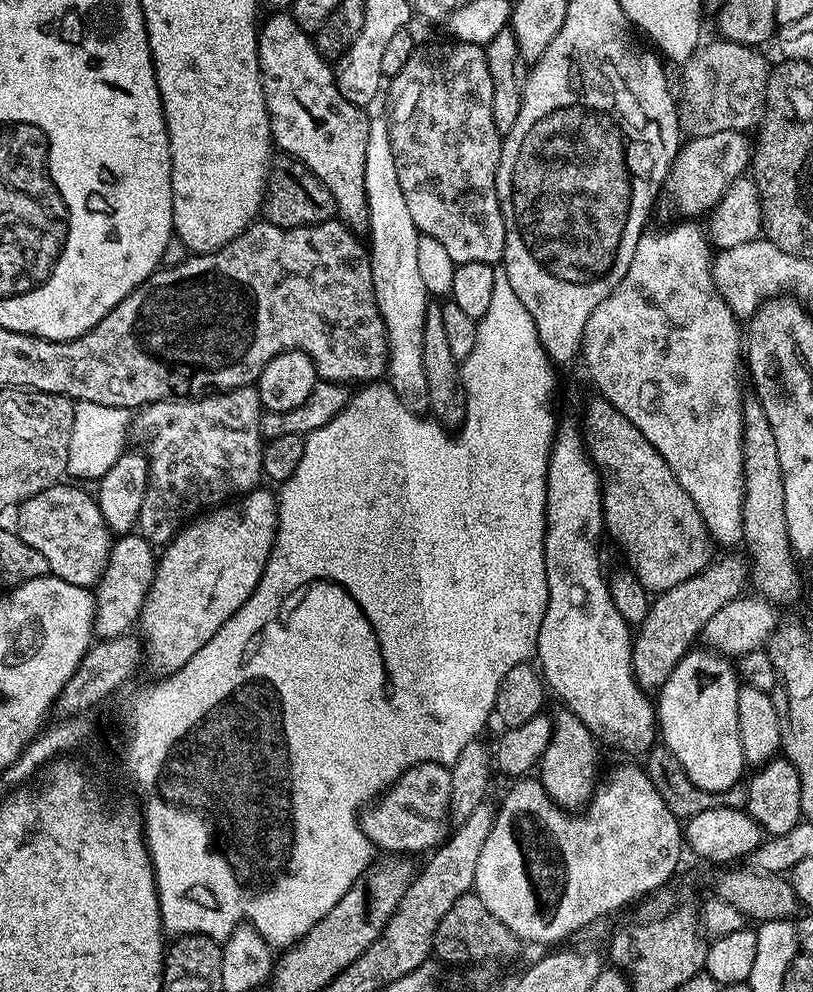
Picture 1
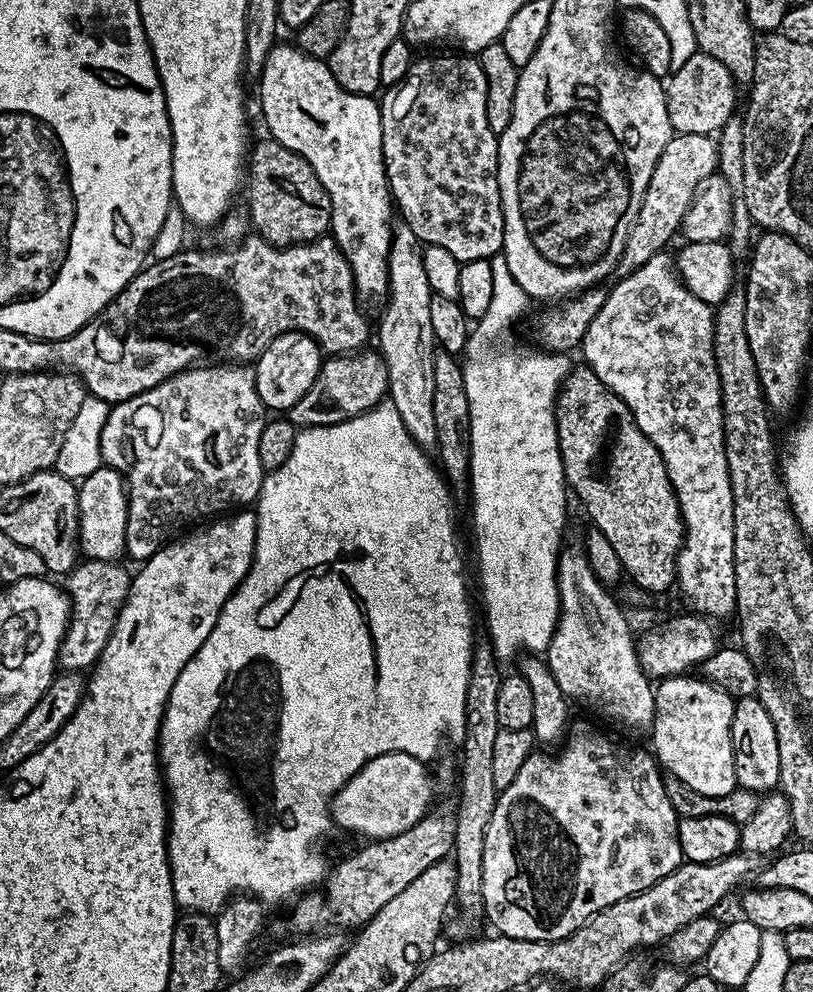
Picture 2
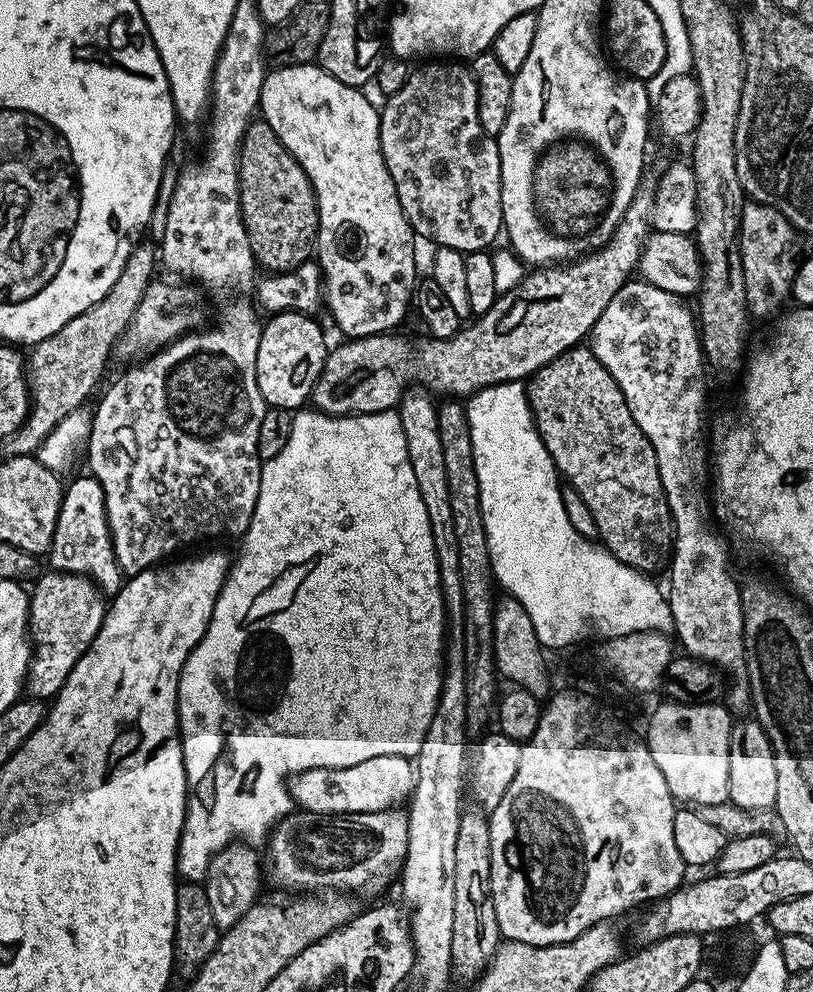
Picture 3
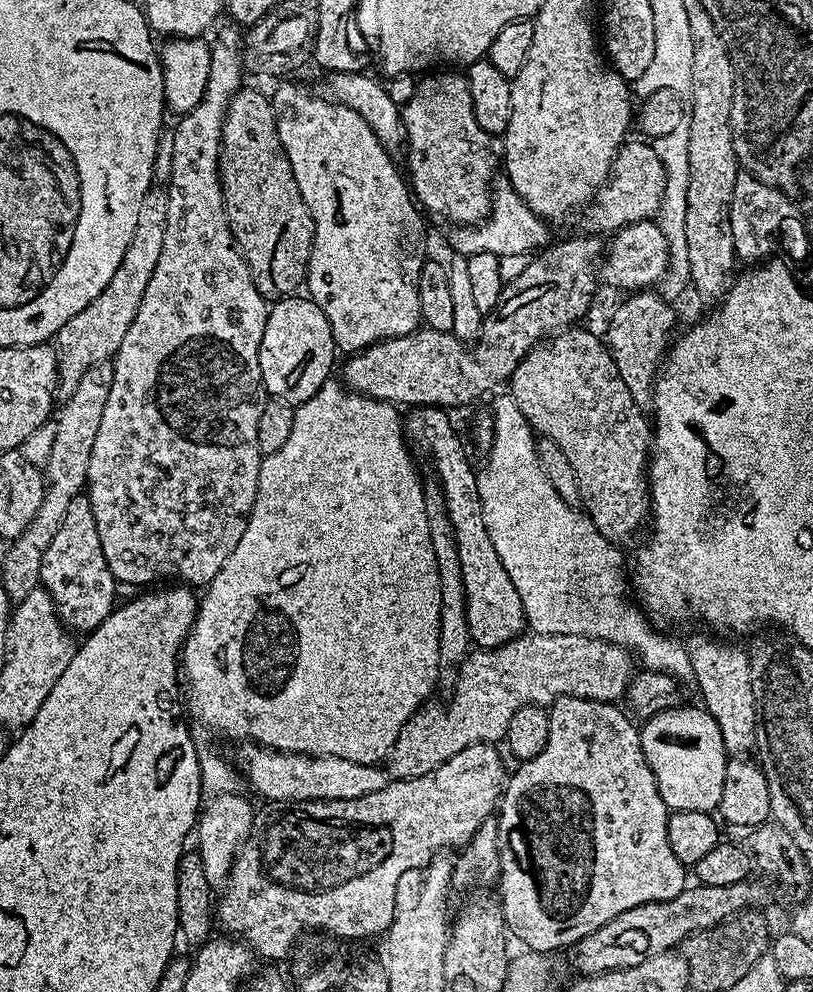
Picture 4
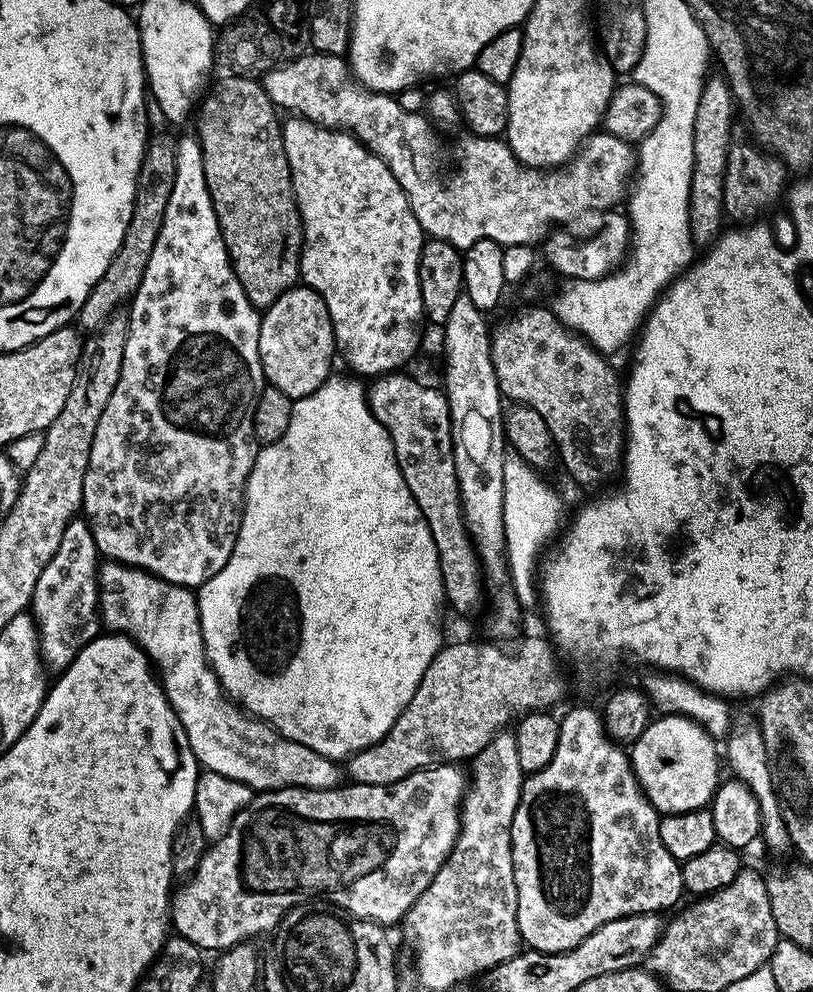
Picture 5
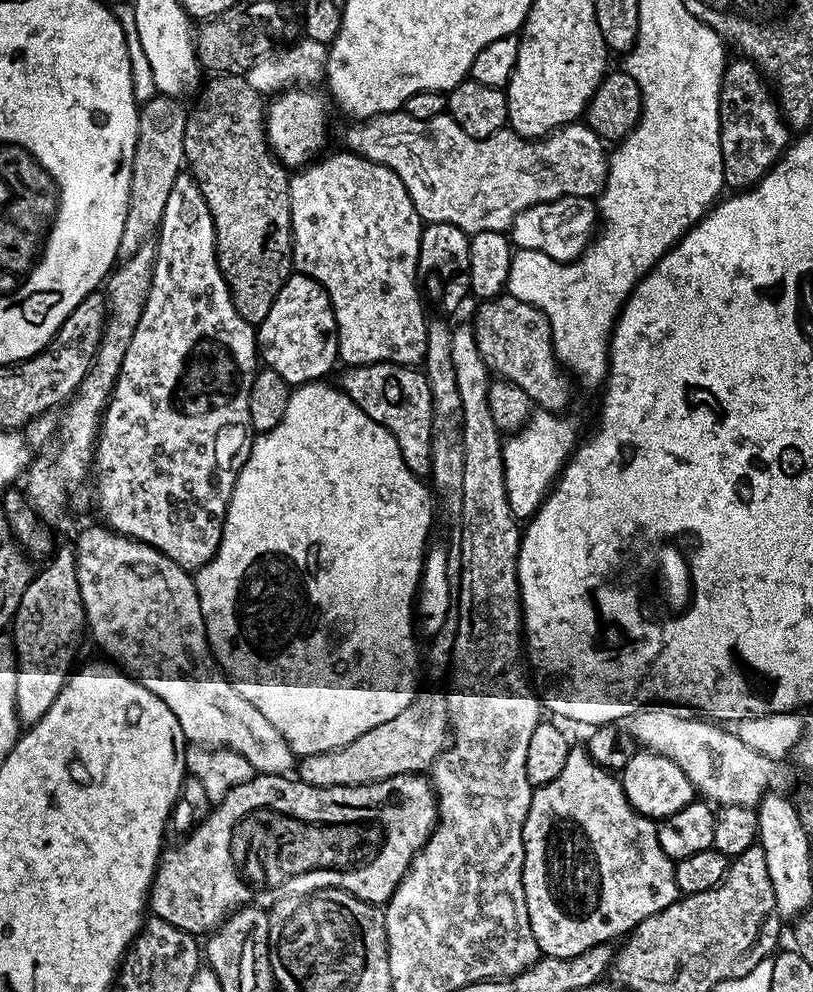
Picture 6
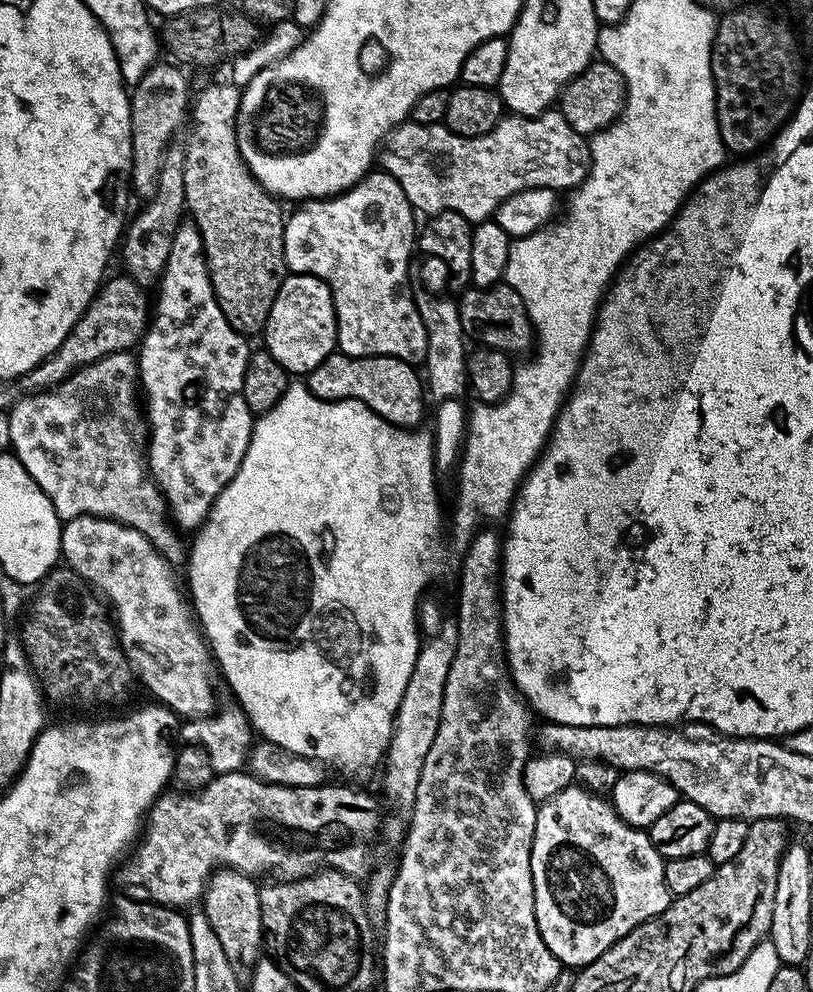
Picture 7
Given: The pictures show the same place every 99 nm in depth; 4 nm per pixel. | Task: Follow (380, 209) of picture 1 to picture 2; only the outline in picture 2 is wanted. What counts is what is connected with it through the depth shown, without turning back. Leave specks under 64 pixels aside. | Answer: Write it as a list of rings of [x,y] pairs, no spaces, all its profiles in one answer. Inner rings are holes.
[[[397,223],[388,251],[388,298],[379,313],[378,351],[388,371],[387,399],[392,408],[398,410],[398,418],[402,418],[406,434],[410,434],[418,447],[425,450],[435,449],[438,438],[434,426],[434,358],[438,345],[434,338],[434,326],[430,326],[430,298],[433,294],[426,278],[420,241],[408,224]]]

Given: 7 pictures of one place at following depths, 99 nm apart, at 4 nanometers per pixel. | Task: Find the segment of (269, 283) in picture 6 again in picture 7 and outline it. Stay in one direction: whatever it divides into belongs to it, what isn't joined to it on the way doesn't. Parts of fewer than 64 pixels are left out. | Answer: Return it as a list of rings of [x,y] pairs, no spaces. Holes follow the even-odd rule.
[[[231,82],[225,84],[208,84],[200,93],[195,93],[190,104],[190,119],[186,124],[188,130],[188,140],[184,144],[184,181],[186,182],[186,198],[184,206],[191,223],[195,224],[204,247],[204,261],[208,263],[208,277],[212,283],[214,294],[218,298],[218,306],[222,306],[222,314],[226,314],[226,322],[234,326],[236,332],[242,333],[246,338],[259,337],[263,333],[266,322],[270,318],[270,306],[274,306],[274,298],[278,298],[278,290],[282,286],[286,275],[286,265],[284,263],[284,221],[285,213],[280,213],[281,201],[275,196],[271,196],[263,186],[250,174],[246,162],[240,157],[240,147],[236,145],[236,116],[240,112],[241,89]]]

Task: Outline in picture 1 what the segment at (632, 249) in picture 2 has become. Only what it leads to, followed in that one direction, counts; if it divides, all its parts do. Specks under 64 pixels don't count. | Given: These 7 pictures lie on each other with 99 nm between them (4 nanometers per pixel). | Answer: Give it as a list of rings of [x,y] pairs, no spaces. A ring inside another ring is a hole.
[[[718,130],[718,134],[692,136],[689,144],[681,143],[666,181],[666,196],[668,192],[669,198],[676,200],[677,210],[684,215],[681,217],[711,213],[732,183],[749,171],[754,144],[744,136],[740,130]]]

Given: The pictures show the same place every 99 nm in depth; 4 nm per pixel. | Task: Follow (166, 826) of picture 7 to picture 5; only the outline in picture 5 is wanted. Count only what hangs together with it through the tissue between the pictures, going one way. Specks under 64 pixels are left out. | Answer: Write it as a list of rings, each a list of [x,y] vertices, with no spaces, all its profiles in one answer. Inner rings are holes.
[[[455,763],[435,764],[431,768],[418,770],[401,781],[390,785],[362,785],[349,783],[349,788],[337,786],[335,788],[275,788],[273,792],[261,792],[253,795],[243,810],[232,819],[231,826],[221,840],[215,841],[204,853],[202,862],[198,862],[198,870],[189,876],[173,891],[170,897],[170,924],[175,935],[184,936],[194,946],[198,946],[205,953],[219,954],[225,948],[233,948],[236,944],[243,944],[245,940],[260,938],[263,932],[275,933],[292,908],[305,902],[315,901],[315,896],[325,896],[329,905],[335,906],[350,916],[357,916],[363,920],[372,920],[376,924],[393,926],[400,924],[410,906],[416,901],[418,883],[427,886],[436,877],[436,871],[444,864],[444,859],[450,854],[454,842],[460,833],[460,806],[466,791],[466,772],[463,767]]]

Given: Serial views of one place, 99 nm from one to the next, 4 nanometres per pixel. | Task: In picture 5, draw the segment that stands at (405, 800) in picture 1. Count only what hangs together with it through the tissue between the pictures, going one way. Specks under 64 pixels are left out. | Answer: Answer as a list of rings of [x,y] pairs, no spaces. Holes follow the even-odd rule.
[[[115,562],[101,563],[98,569],[100,582],[100,618],[105,629],[129,636],[148,655],[158,679],[164,685],[164,693],[194,750],[196,763],[201,769],[234,778],[248,784],[257,793],[273,792],[275,788],[335,788],[341,783],[342,768],[328,756],[302,746],[302,742],[288,740],[270,724],[247,713],[239,703],[233,702],[220,685],[219,678],[208,664],[200,625],[200,601],[191,588],[166,582],[141,568]]]

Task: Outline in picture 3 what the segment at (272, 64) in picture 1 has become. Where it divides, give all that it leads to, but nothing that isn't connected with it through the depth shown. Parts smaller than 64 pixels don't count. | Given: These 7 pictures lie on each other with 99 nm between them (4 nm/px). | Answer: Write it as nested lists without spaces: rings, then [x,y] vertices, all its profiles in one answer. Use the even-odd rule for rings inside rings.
[[[288,62],[285,63],[285,68],[276,68],[267,73],[262,82],[262,94],[260,95],[260,106],[259,111],[262,113],[262,119],[274,130],[274,134],[278,134],[278,138],[282,142],[282,146],[286,146],[286,150],[297,160],[298,163],[302,166],[302,170],[306,174],[306,178],[310,178],[312,183],[312,189],[316,195],[316,205],[318,206],[318,218],[320,219],[320,228],[316,232],[316,242],[314,245],[314,256],[318,261],[320,266],[320,274],[322,277],[322,296],[326,301],[326,310],[328,308],[329,312],[332,314],[332,320],[341,328],[345,333],[343,334],[348,338],[355,338],[358,336],[379,336],[381,334],[391,333],[393,330],[399,329],[396,328],[404,319],[408,316],[408,310],[410,314],[410,309],[414,304],[414,289],[418,283],[418,275],[416,276],[416,243],[418,243],[418,237],[415,232],[413,232],[410,222],[406,218],[406,214],[402,210],[402,202],[398,202],[398,190],[394,186],[394,182],[390,178],[390,170],[386,170],[386,162],[382,158],[382,150],[380,149],[380,112],[378,108],[375,108],[370,101],[367,100],[363,95],[365,94],[361,89],[351,88],[346,86],[342,82],[338,82],[338,78],[331,76],[326,69],[320,67],[319,63],[316,62]]]

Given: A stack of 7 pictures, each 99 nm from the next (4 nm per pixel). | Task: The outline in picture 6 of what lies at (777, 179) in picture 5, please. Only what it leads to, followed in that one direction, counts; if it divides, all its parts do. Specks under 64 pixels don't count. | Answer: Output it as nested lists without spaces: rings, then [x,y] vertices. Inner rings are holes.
[[[736,58],[733,64],[731,61],[725,67],[724,77],[720,83],[720,149],[725,185],[732,190],[754,187],[780,161],[789,143],[790,129],[779,103],[774,99],[774,92],[769,81],[760,75],[760,71],[752,61],[743,58]]]

